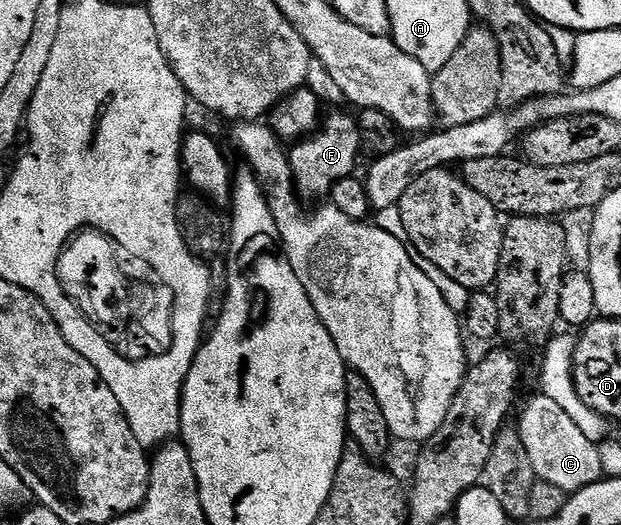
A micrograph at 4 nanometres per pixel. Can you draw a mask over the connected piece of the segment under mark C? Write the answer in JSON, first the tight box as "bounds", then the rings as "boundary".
{"bounds":[518,397,605,495],"boundary":[[[532,397],[524,405],[520,413],[520,425],[518,432],[522,439],[522,447],[526,449],[526,455],[530,455],[530,463],[534,463],[534,471],[539,480],[546,483],[554,483],[554,487],[562,487],[562,491],[569,495],[577,493],[579,489],[585,489],[601,480],[605,476],[600,458],[600,445],[592,442],[584,434],[584,429],[555,401],[552,397]]]}

